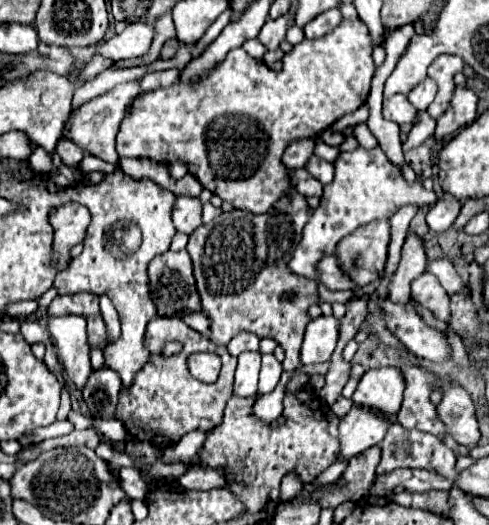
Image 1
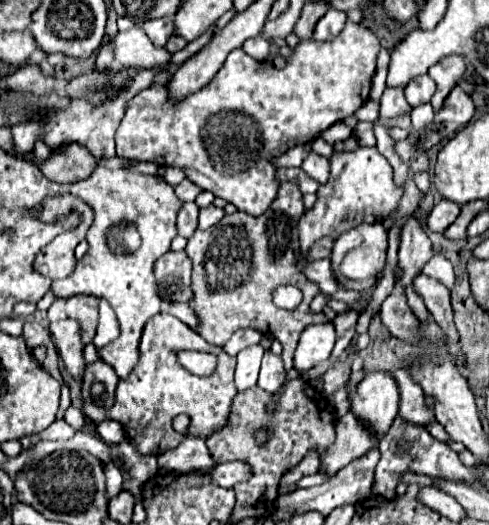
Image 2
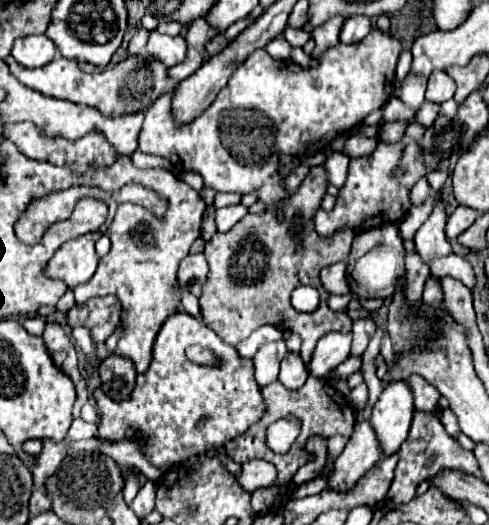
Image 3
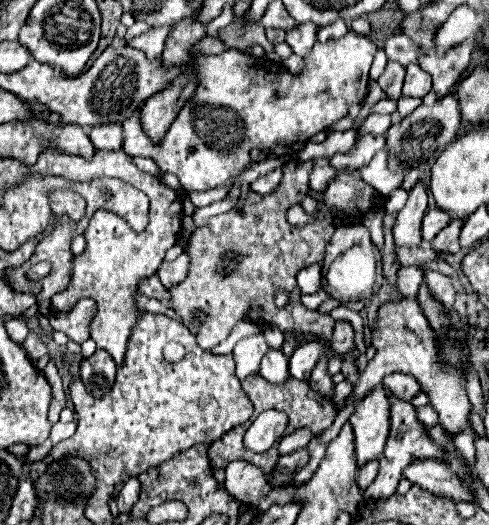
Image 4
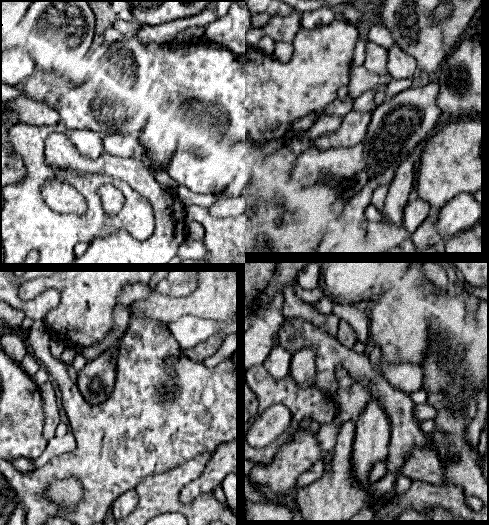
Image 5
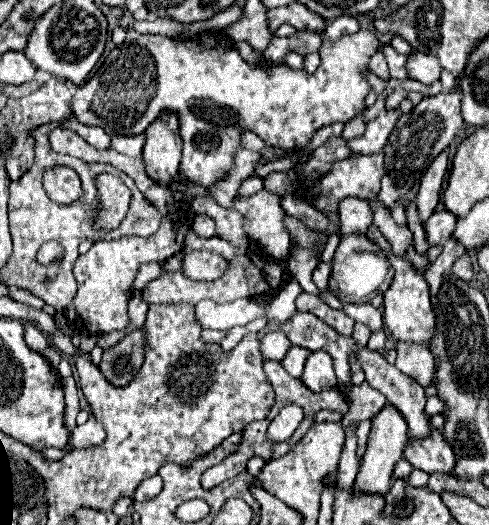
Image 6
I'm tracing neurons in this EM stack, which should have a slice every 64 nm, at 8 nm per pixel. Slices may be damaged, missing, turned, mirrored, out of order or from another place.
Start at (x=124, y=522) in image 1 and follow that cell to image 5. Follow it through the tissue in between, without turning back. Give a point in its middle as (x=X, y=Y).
(x=125, y=505)

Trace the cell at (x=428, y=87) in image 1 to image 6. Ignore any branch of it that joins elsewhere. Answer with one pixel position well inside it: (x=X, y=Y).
(x=423, y=67)

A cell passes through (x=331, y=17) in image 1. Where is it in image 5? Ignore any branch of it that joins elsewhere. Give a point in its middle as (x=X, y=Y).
(x=310, y=20)

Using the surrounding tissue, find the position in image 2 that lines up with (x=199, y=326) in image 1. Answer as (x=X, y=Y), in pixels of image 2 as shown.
(x=199, y=326)

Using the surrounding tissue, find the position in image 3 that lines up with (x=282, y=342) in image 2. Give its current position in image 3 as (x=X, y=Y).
(x=302, y=343)

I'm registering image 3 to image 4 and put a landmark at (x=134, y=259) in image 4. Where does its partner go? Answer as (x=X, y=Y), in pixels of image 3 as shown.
(x=155, y=258)

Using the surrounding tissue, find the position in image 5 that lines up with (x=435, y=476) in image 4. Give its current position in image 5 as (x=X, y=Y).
(x=438, y=474)

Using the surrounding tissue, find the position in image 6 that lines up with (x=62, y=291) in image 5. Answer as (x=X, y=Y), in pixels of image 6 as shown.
(x=81, y=279)

